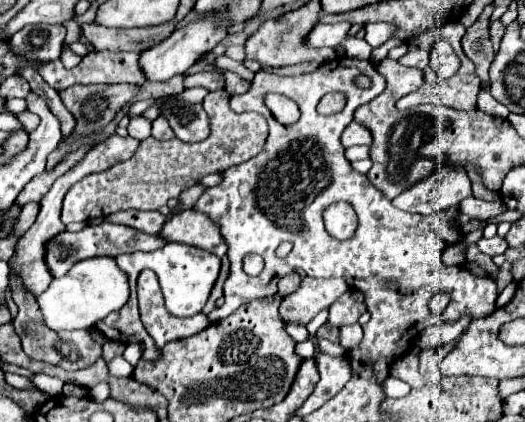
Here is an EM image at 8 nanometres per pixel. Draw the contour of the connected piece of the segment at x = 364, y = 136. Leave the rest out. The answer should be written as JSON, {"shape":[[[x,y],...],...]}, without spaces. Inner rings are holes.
{"shape":[[[363,128],[363,130],[347,130],[341,140],[343,140],[345,146],[353,146],[353,144],[371,144],[371,132],[369,132],[367,128]]]}

